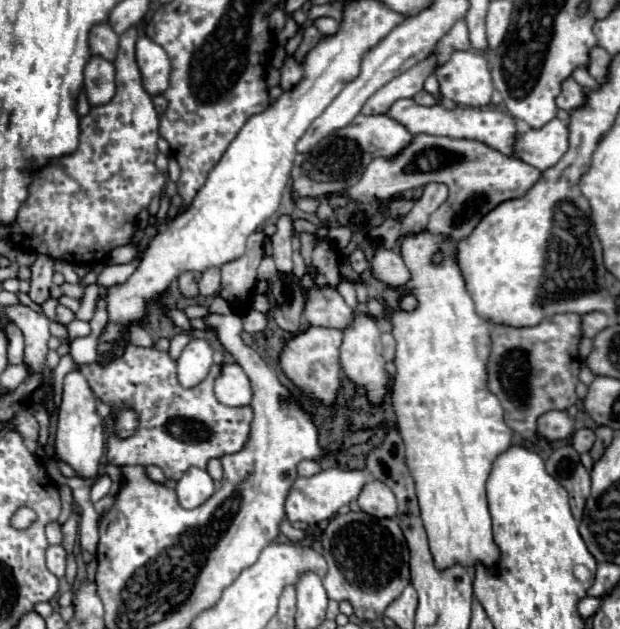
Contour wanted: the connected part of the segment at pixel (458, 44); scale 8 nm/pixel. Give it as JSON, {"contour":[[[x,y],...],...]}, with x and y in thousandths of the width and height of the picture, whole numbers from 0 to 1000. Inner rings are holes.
{"contour":[[[742,32],[742,35],[735,35],[735,38],[729,41],[729,48],[703,70],[700,83],[703,83],[706,102],[716,102],[732,79],[755,79],[755,76],[758,76],[758,67],[755,67],[755,60],[752,60],[752,32]]]}

